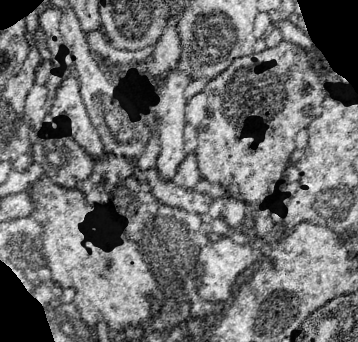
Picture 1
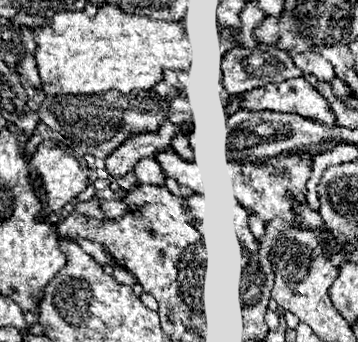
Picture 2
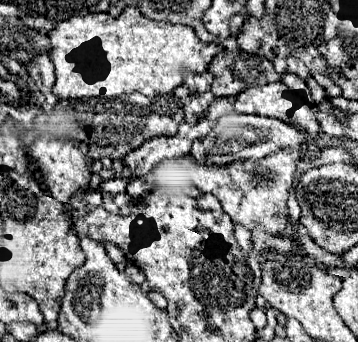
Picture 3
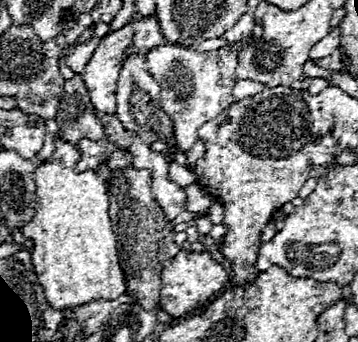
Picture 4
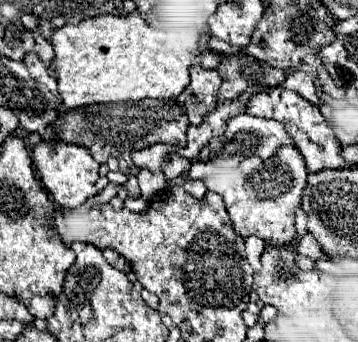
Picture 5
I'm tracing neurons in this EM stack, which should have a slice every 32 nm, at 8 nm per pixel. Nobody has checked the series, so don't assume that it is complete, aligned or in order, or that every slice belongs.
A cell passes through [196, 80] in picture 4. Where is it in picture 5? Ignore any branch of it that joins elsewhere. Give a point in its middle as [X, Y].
[262, 197]

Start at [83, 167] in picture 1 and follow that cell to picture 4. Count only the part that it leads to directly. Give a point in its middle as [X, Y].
[76, 120]

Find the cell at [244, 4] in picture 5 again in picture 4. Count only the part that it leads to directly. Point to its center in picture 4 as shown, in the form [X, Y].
[12, 129]

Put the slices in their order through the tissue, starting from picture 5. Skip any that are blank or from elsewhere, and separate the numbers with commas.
5, 4, 3, 2, 1

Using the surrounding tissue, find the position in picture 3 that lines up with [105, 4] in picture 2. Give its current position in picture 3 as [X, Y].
[130, 6]

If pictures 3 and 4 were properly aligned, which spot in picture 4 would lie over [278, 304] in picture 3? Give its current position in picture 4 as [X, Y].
[298, 67]

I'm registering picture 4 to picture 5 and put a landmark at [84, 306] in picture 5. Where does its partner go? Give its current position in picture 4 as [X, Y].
[323, 251]

